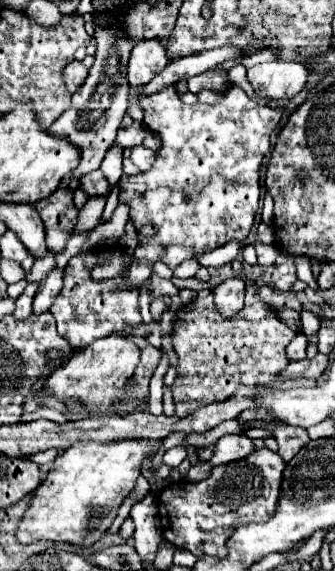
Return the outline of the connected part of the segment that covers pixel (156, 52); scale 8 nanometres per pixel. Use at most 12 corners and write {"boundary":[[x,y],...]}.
{"boundary":[[157,39],[133,47],[127,79],[147,85],[169,63]]}

